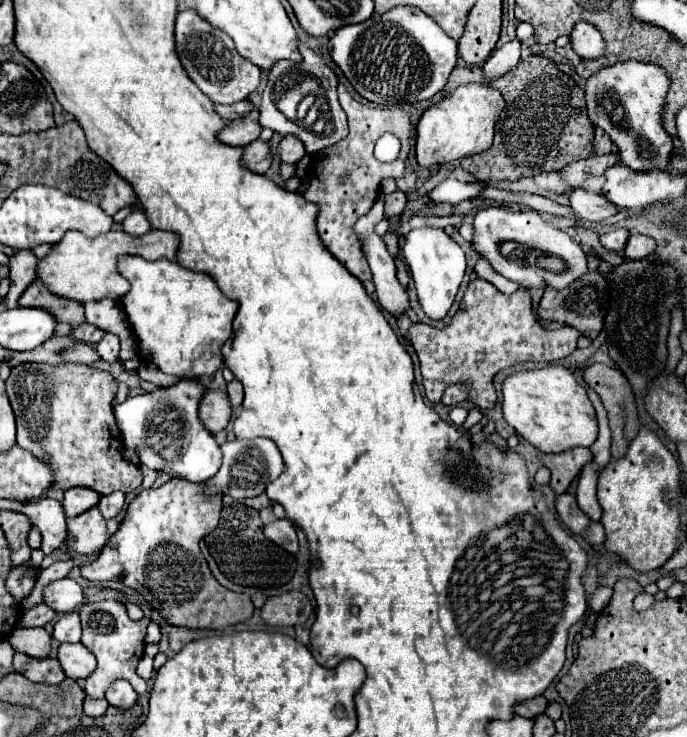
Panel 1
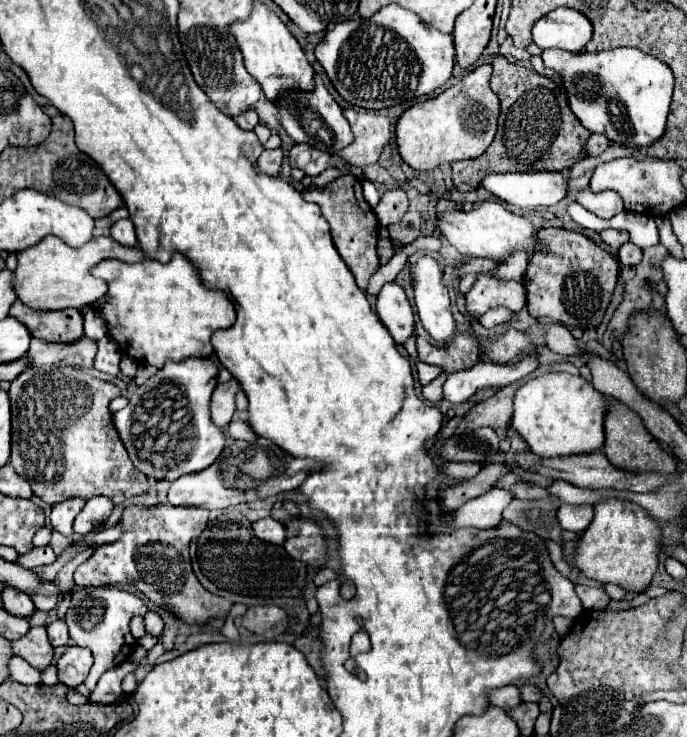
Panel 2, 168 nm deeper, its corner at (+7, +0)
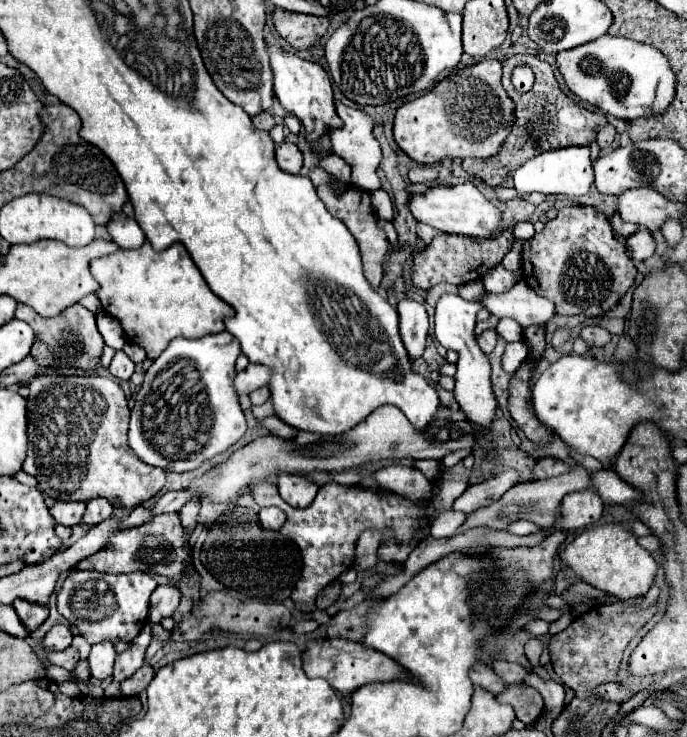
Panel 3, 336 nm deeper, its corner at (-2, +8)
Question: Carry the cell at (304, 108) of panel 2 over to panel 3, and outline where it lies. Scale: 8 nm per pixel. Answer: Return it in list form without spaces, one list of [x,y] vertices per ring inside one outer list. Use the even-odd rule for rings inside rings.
[[[335,102],[335,108],[337,108],[339,118],[343,120],[343,128],[341,130],[331,130],[331,134],[329,134],[335,154],[341,156],[351,166],[351,170],[353,170],[351,184],[353,186],[357,186],[359,190],[365,190],[365,192],[377,190],[381,184],[379,184],[379,176],[377,176],[375,170],[381,164],[381,148],[379,148],[379,142],[373,136],[371,118],[363,110],[349,108],[349,106],[341,104],[341,102]]]

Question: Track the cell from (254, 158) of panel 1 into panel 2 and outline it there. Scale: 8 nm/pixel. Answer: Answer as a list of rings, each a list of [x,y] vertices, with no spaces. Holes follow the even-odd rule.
[[[276,148],[276,150],[262,150],[260,158],[258,158],[258,168],[262,174],[268,174],[268,176],[278,176],[278,170],[280,170],[280,162],[282,162],[282,150]]]

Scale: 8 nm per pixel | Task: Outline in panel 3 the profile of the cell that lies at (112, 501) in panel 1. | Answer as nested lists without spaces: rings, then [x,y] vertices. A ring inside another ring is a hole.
[[[95,498],[95,500],[89,500],[87,502],[87,510],[83,514],[83,522],[87,526],[97,526],[99,522],[107,520],[113,512],[113,506],[111,502],[107,502],[105,498]]]

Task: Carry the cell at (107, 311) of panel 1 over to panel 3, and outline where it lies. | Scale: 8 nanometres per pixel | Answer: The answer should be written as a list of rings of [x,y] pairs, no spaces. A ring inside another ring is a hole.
[[[105,312],[97,314],[97,328],[99,328],[101,336],[105,338],[105,344],[115,348],[115,350],[121,350],[123,344],[127,342],[121,324],[115,318],[111,318],[109,314],[105,314]]]

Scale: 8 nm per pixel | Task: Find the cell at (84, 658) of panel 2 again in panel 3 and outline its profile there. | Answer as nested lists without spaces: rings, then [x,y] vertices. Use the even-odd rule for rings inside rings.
[[[105,640],[101,644],[95,644],[89,654],[89,666],[91,666],[91,676],[97,680],[105,680],[113,674],[113,662],[115,662],[115,646],[111,640]]]

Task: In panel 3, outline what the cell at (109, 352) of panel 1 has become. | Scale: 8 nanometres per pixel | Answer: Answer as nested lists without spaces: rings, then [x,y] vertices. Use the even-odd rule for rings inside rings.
[[[117,350],[111,366],[109,366],[109,372],[115,376],[115,378],[121,378],[121,380],[129,380],[131,374],[135,372],[135,364],[127,358],[125,352]]]

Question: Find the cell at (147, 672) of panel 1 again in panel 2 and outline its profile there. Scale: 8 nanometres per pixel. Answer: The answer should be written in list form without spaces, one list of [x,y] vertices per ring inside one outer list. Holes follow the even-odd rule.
[[[124,662],[122,666],[102,674],[102,678],[98,680],[96,690],[90,694],[90,702],[96,702],[96,704],[114,704],[114,702],[118,702],[124,696],[122,678],[136,669],[137,665],[133,662]]]

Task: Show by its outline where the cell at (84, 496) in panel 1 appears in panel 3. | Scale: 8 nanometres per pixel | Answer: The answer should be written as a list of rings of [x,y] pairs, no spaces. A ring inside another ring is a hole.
[[[57,500],[51,508],[49,508],[51,516],[55,518],[57,524],[63,526],[75,526],[81,522],[83,512],[85,512],[85,502],[61,502]]]

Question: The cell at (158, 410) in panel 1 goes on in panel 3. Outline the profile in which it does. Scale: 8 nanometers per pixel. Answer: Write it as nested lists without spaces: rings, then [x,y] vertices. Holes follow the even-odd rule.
[[[225,330],[219,334],[207,334],[197,340],[189,340],[183,336],[175,338],[165,348],[165,352],[161,352],[161,356],[153,360],[153,364],[145,372],[143,386],[135,396],[135,408],[131,410],[129,424],[129,446],[143,462],[169,472],[191,472],[201,468],[217,454],[225,452],[245,434],[247,422],[233,386],[235,360],[239,354],[239,340]]]

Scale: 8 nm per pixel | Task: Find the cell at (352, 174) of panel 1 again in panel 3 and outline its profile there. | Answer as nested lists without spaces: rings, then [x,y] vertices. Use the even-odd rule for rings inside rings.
[[[319,186],[319,188],[317,188],[317,194],[319,194],[319,198],[323,200],[325,208],[327,208],[335,218],[339,218],[339,220],[349,228],[349,232],[355,236],[355,240],[357,240],[357,244],[359,244],[359,250],[361,250],[365,276],[367,276],[369,284],[371,284],[373,288],[377,288],[379,282],[381,282],[381,276],[383,276],[383,262],[385,262],[385,254],[389,252],[389,242],[387,242],[385,232],[377,226],[377,214],[373,214],[373,206],[371,206],[369,192],[363,192],[363,190],[359,190],[359,188],[349,188],[349,190],[345,190],[343,194],[335,194],[331,186]]]

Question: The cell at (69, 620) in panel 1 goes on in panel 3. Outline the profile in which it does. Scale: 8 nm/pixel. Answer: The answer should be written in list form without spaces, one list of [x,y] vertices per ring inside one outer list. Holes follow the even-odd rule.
[[[55,626],[47,632],[47,636],[43,638],[43,648],[45,650],[65,650],[71,644],[71,632],[67,626]]]

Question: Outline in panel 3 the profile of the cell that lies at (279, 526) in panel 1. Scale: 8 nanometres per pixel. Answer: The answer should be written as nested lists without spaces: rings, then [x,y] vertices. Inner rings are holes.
[[[261,508],[259,510],[259,522],[267,530],[279,530],[285,524],[285,512],[281,508]]]

